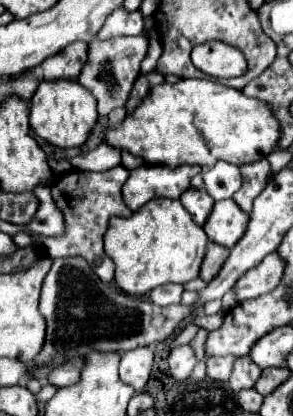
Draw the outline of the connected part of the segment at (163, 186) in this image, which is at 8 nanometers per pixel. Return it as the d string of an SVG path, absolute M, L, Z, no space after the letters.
M143 164L131 170L123 184L123 200L135 212L153 198L179 198L189 188L189 180L199 172L203 172L201 166L179 166L171 170L167 166Z

